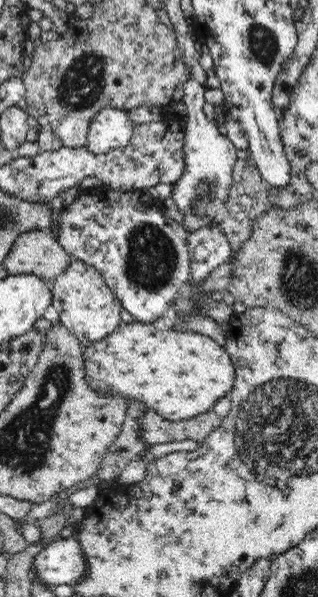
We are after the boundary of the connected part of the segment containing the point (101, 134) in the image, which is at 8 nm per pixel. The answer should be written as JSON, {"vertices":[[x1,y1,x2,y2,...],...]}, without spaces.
{"vertices":[[103,108,91,121,86,147,95,155,127,147,131,143,135,127,128,110]]}

